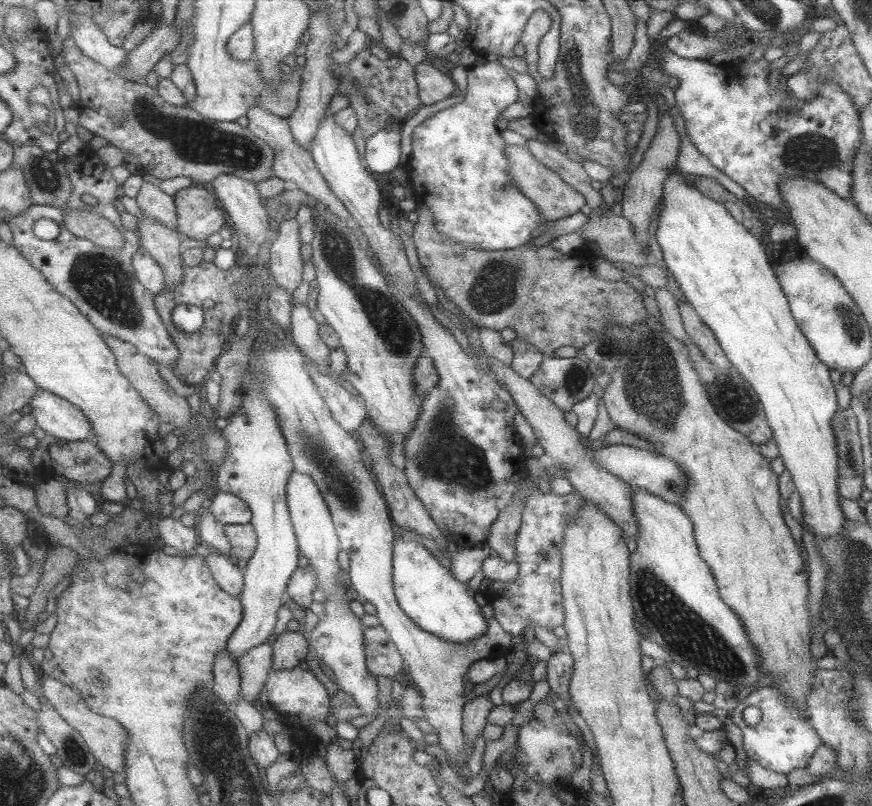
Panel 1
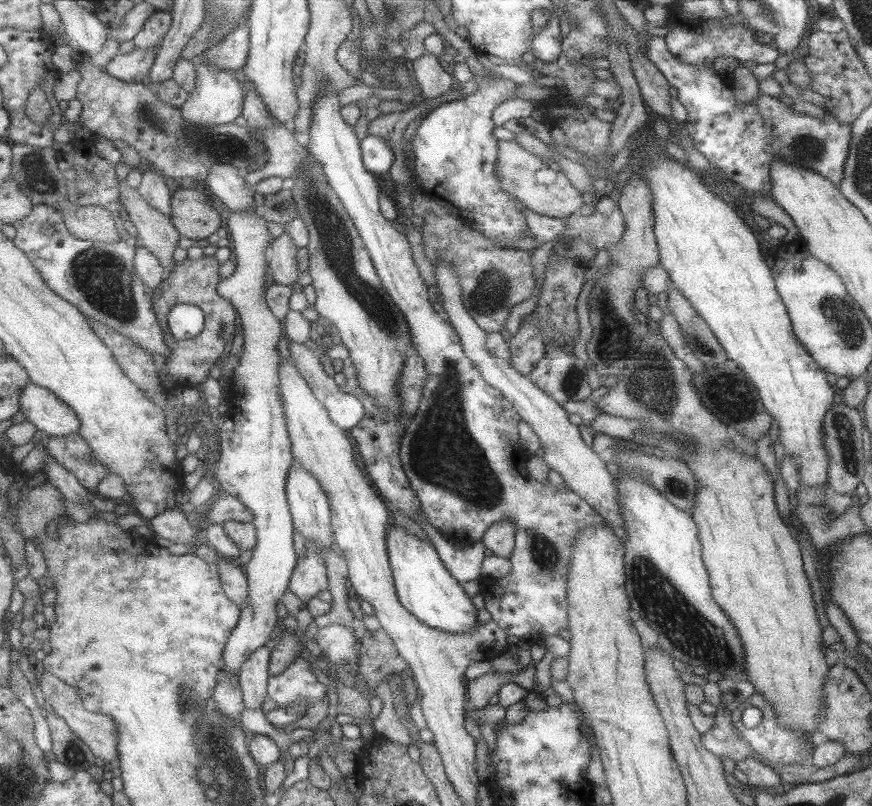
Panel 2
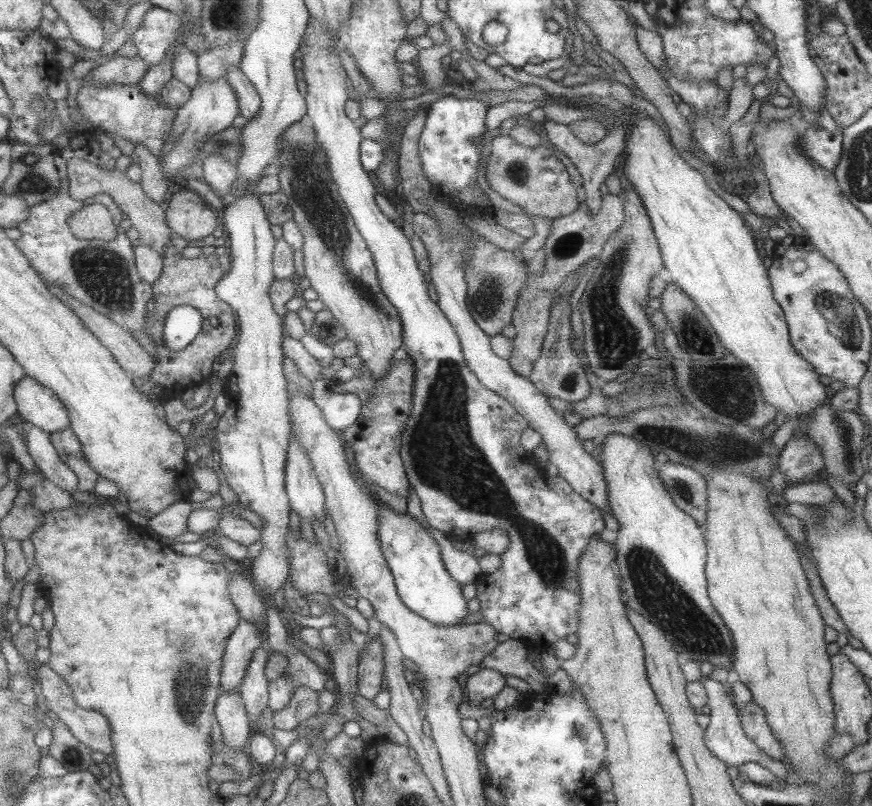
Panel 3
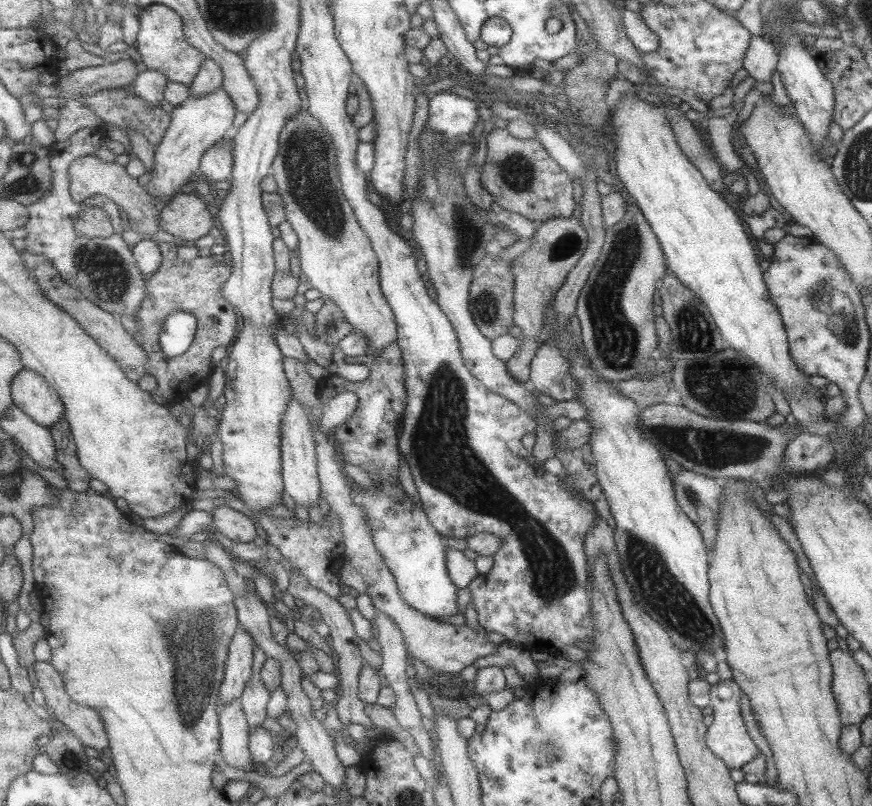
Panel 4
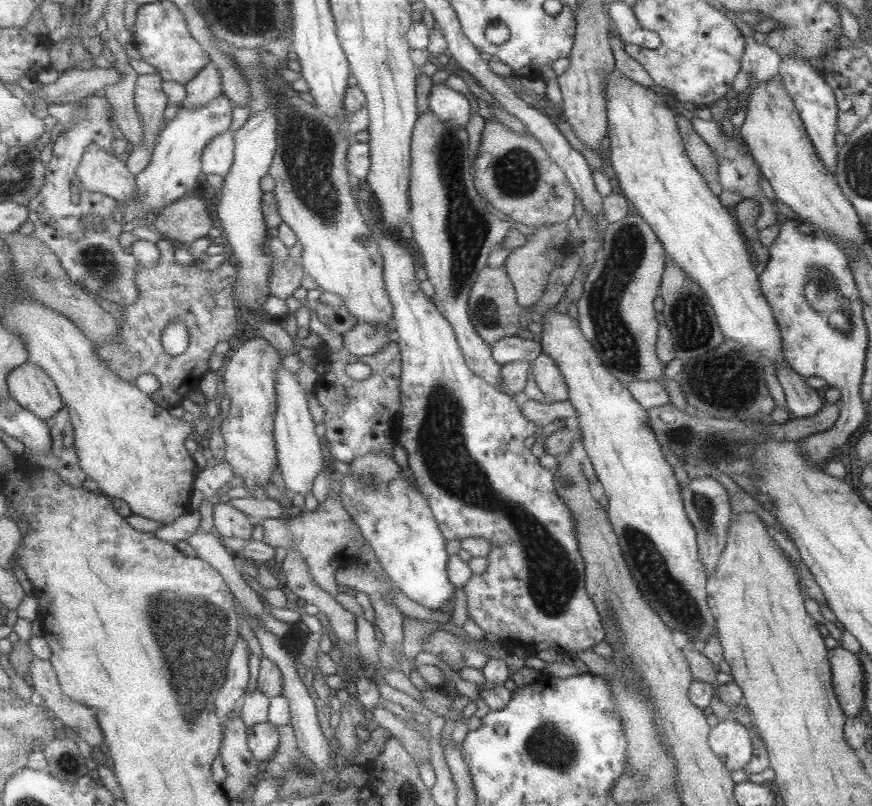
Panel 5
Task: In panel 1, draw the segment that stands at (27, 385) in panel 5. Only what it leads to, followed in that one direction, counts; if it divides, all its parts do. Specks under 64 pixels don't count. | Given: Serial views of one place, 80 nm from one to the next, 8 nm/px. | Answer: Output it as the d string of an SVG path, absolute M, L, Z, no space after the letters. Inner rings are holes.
M45 389L37 391L30 400L30 406L38 426L56 440L81 442L95 439L92 424L85 413L54 392Z

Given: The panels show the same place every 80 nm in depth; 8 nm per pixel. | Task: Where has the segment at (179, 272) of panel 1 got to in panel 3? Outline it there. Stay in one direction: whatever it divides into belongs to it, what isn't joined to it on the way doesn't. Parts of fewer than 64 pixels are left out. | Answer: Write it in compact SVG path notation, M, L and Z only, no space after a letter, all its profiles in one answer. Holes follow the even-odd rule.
M73 158L69 160L68 164L69 189L73 199L85 201L96 195L109 194L123 210L123 213L128 216L128 219L132 222L132 227L139 233L139 242L150 244L164 256L167 246L171 244L173 229L169 227L167 212L159 203L148 196L141 183L129 180L126 172L121 172L117 168L115 170L105 170L105 167L93 164L89 159Z

